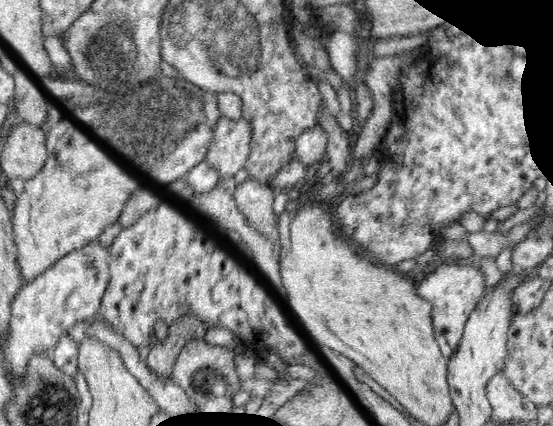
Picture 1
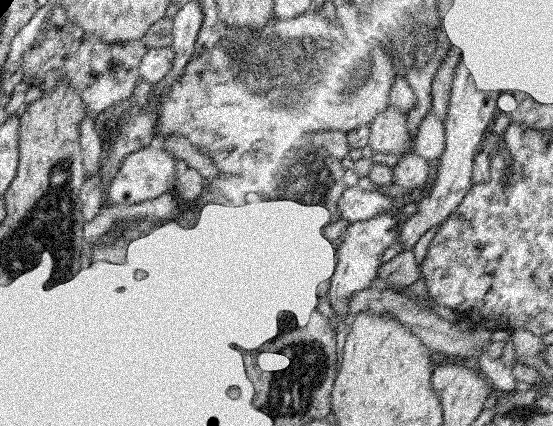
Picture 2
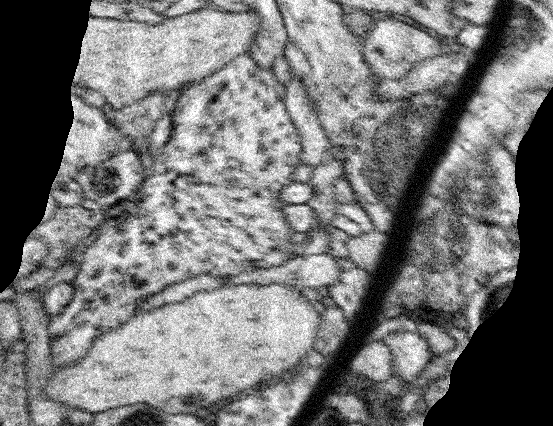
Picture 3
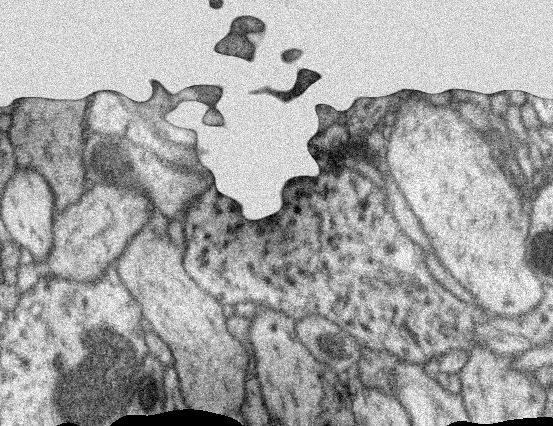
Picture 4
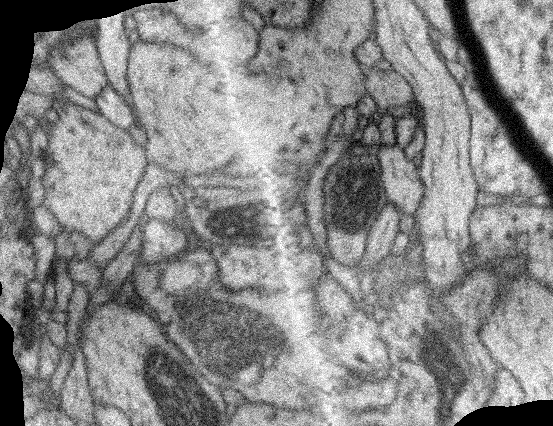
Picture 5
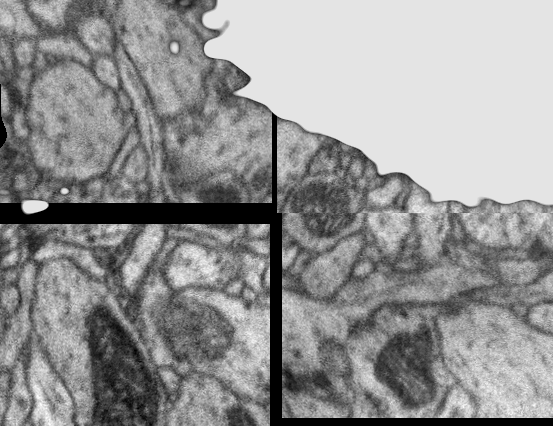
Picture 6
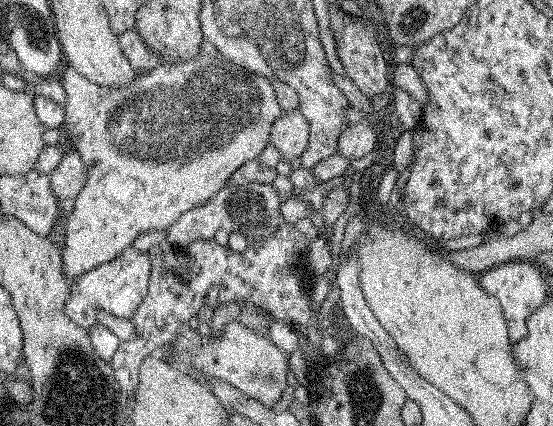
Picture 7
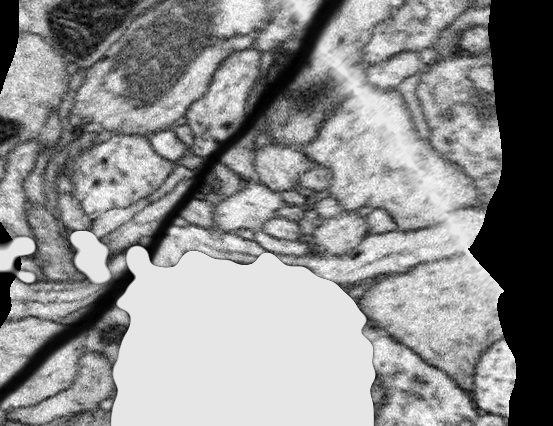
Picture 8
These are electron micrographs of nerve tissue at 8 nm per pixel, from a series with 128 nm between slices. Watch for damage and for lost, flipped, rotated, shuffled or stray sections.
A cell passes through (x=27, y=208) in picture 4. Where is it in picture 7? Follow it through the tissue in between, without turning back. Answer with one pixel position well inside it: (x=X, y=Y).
(x=2, y=339)

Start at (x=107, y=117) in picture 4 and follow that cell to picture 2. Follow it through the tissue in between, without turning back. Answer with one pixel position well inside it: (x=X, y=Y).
(x=154, y=64)

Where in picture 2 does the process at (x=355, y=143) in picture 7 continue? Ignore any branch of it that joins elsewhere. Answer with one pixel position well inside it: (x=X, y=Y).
(x=411, y=171)

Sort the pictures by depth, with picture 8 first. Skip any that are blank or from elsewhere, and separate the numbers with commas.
8, 5, 6, 2, 7, 1, 3, 4

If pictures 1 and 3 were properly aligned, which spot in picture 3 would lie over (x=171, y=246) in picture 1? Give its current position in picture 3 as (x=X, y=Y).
(x=249, y=146)

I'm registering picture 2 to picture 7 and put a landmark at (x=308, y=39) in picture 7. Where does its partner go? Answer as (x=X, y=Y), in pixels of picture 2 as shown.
(x=445, y=59)

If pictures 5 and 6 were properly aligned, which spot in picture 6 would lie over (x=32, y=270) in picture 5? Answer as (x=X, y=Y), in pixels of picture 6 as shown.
(x=10, y=230)

